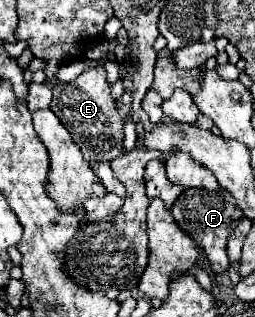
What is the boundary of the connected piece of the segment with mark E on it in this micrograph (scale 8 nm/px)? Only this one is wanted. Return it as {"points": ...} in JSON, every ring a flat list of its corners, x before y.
{"points":[[95,66,79,74,73,82,57,82,53,88,51,110,61,120,61,124,73,134,75,144,81,148,85,160,111,162,123,150,123,118,119,116,117,102,111,96,111,84,107,82,107,72,103,66]]}

